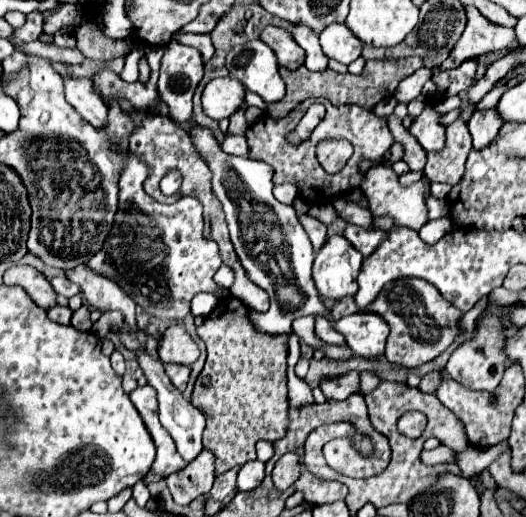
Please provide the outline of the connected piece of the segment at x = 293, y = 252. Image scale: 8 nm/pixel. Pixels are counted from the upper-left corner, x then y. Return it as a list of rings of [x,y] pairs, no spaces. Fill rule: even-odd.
[[[196,123],[190,127],[190,137],[192,137],[192,145],[196,145],[200,157],[206,161],[206,165],[212,171],[212,191],[224,207],[230,239],[234,243],[242,267],[246,269],[250,279],[270,295],[268,311],[266,313],[250,311],[250,321],[260,333],[289,335],[287,365],[290,365],[290,355],[294,355],[296,363],[292,365],[295,369],[300,359],[299,338],[291,330],[292,321],[298,317],[296,311],[302,311],[302,315],[322,315],[328,321],[332,319],[332,309],[322,303],[316,285],[312,281],[312,263],[314,263],[312,243],[304,227],[298,223],[294,207],[284,205],[274,197],[272,167],[268,163],[250,161],[244,157],[224,153],[220,141],[216,139],[210,127],[202,127]],[[278,295],[288,295],[290,301],[286,303]]]

